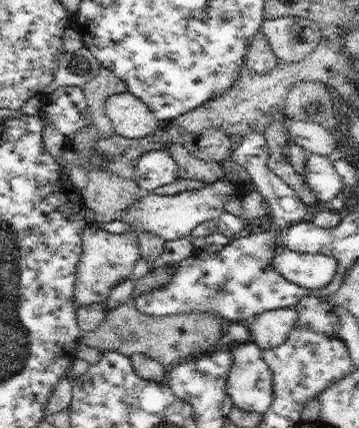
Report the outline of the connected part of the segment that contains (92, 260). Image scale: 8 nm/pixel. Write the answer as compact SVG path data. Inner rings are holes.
M88 225L83 232L82 255L77 263L75 306L87 306L107 300L114 287L131 278L133 267L141 260L138 232L110 233Z

